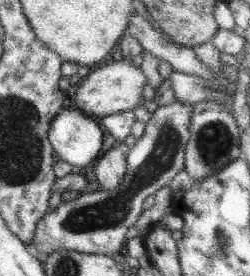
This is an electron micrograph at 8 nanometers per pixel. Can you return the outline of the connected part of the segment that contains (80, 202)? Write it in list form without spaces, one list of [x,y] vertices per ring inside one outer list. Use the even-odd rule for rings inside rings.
[[[176,100],[157,107],[145,122],[145,129],[133,147],[125,149],[125,173],[120,184],[114,190],[96,190],[79,197],[71,195],[55,209],[49,209],[36,223],[33,239],[28,244],[32,254],[40,260],[53,250],[60,249],[108,256],[112,252],[123,252],[126,242],[124,234],[143,211],[144,198],[183,169],[192,109],[193,105]]]

